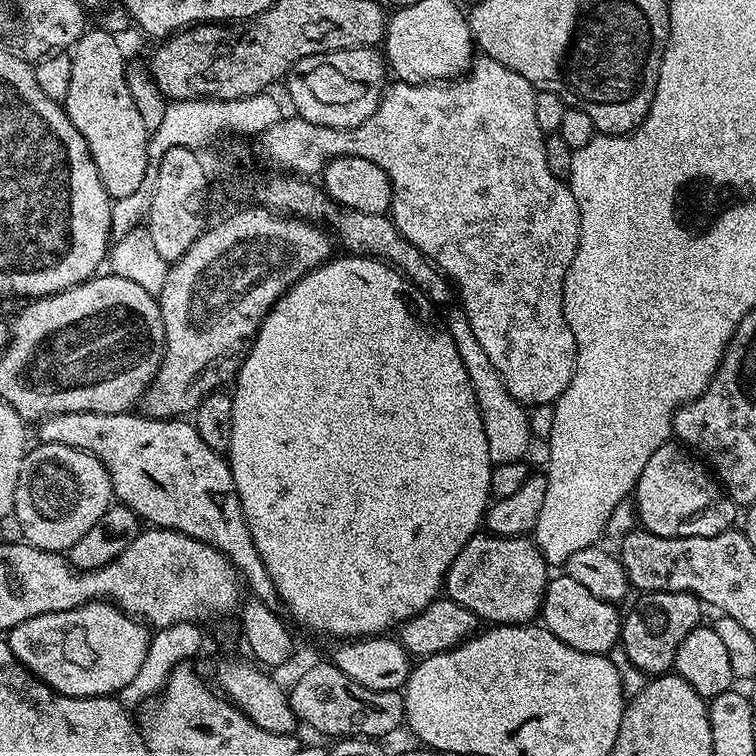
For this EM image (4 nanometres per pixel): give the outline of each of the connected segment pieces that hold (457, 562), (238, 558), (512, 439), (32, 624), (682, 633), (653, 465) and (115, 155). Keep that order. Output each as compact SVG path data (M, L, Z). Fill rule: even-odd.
M477 534L470 538L470 542L466 542L466 546L462 546L458 558L454 558L447 576L444 577L444 588L447 599L470 610L481 621L488 620L484 622L489 625L530 624L541 615L544 591L548 589L549 579L550 565L545 562L535 539L528 536Z
M135 411L115 412L59 412L53 416L45 416L35 425L35 439L41 444L57 444L70 446L91 456L96 456L102 466L110 474L113 497L119 503L134 510L141 521L158 528L172 528L175 532L186 534L195 540L206 542L221 552L236 571L240 573L243 583L253 597L262 602L272 596L274 582L268 573L266 562L262 562L262 554L258 554L258 546L254 546L254 538L250 534L246 504L242 492L236 489L236 480L232 477L232 468L224 461L221 453L210 450L206 442L202 442L202 434L198 434L195 423L184 418L158 420L147 415L135 416Z
M459 306L453 307L453 312L446 316L446 327L450 338L454 338L454 346L458 346L458 358L462 358L466 374L470 374L470 386L482 414L486 446L490 450L493 465L524 460L527 457L528 443L532 440L532 428L528 425L529 409L519 404L510 394L510 390L506 390L498 370L490 366L490 358L486 358L482 346L478 346L478 338L474 338L474 330L470 330L470 322Z
M94 600L74 610L38 614L38 618L30 618L11 629L6 639L20 663L53 692L62 696L112 696L123 693L126 685L134 682L134 674L138 674L142 662L146 662L150 632L137 617L128 615L115 604Z
M646 592L639 597L641 600L629 610L628 616L623 617L620 626L619 643L624 644L624 656L640 672L645 672L645 677L655 678L665 675L675 665L676 651L686 638L701 623L700 608L702 601L692 592Z
M676 442L664 444L658 450L654 450L654 454L650 454L646 470L642 470L636 483L634 503L643 531L659 536L713 536L729 531L735 525L732 523L735 520L737 523L738 520L738 506L728 497L715 475L710 474L709 469L695 455L689 454Z
M103 26L89 27L70 49L70 90L62 101L70 122L86 138L86 146L98 166L102 186L113 201L137 190L146 176L150 129L142 122L128 85L124 52L115 35Z

